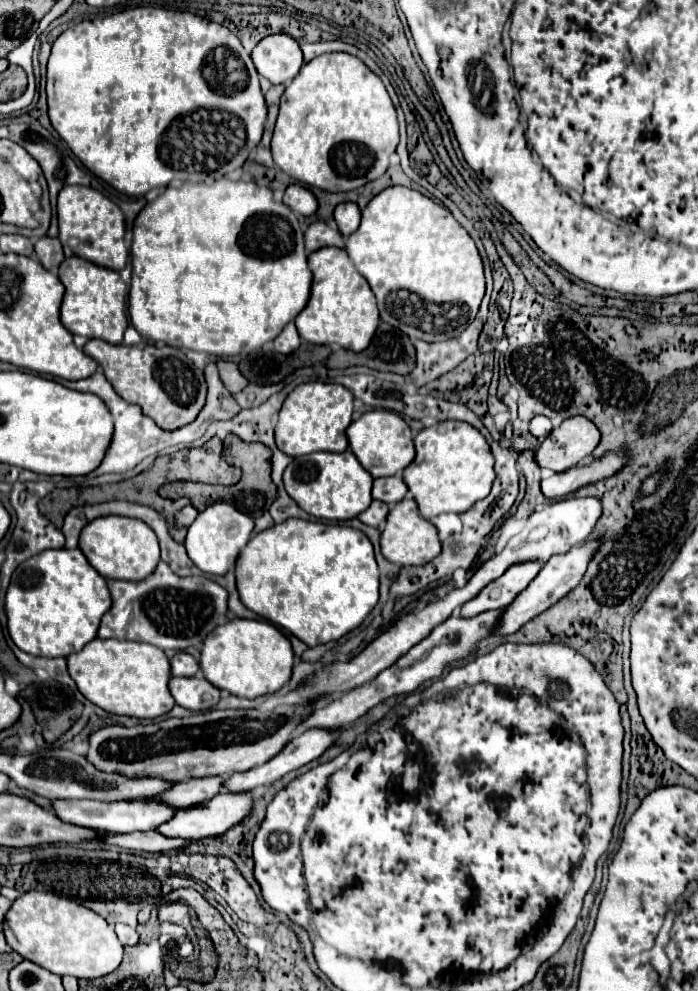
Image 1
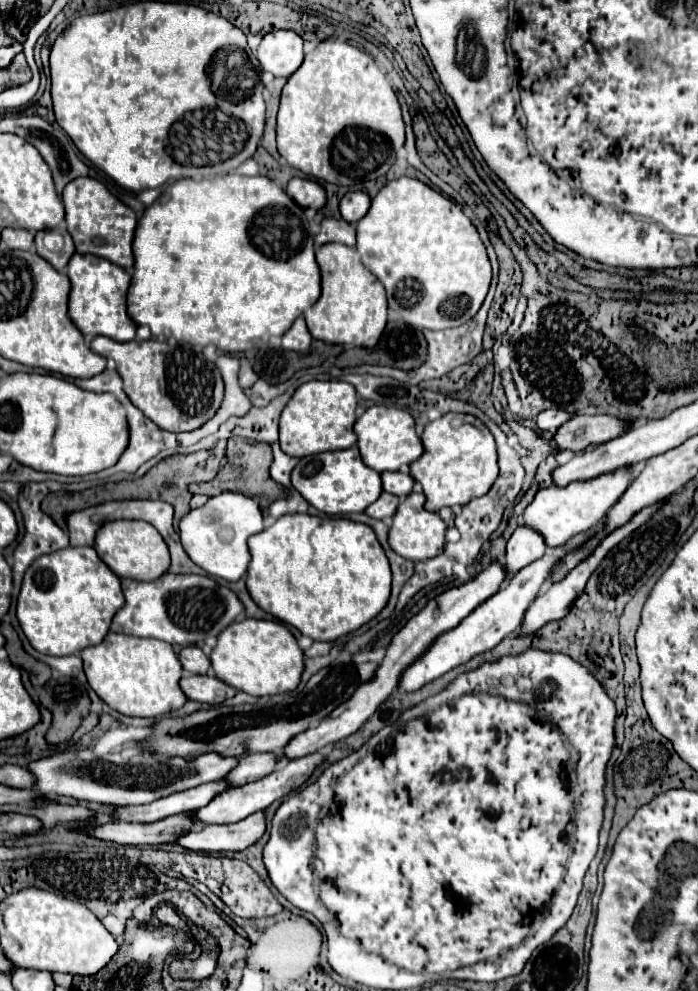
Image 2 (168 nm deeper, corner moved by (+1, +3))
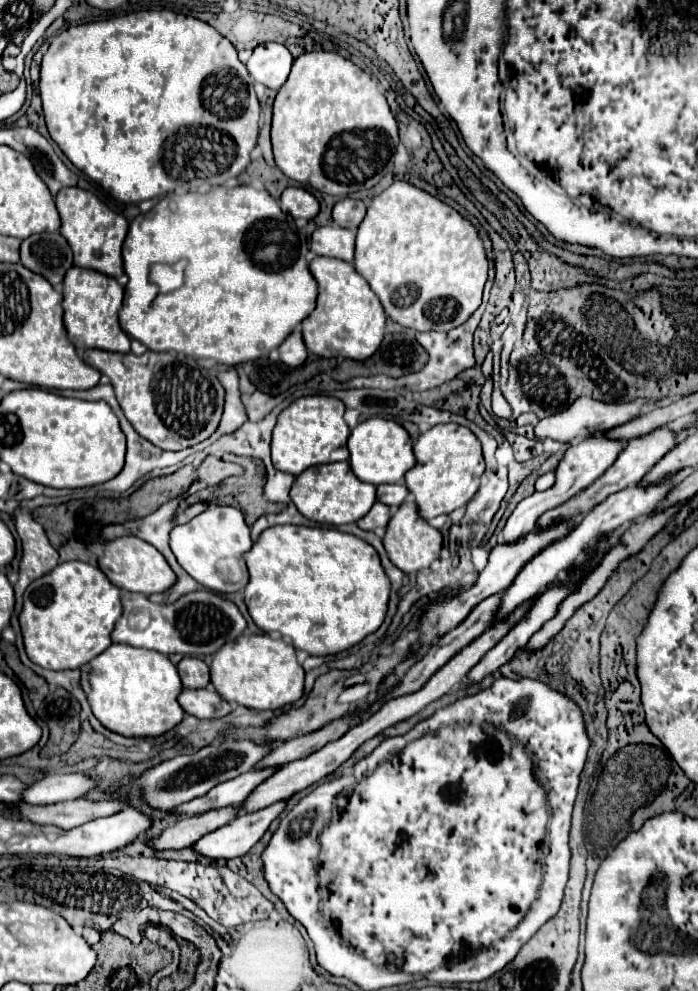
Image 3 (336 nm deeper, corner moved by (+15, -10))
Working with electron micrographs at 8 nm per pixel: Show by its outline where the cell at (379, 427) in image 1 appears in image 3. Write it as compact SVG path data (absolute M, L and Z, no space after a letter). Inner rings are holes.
M369 418L361 424L357 424L349 436L349 464L353 472L359 476L359 480L371 482L375 486L387 484L387 482L401 482L403 476L415 466L415 454L413 454L413 440L409 432L385 418Z

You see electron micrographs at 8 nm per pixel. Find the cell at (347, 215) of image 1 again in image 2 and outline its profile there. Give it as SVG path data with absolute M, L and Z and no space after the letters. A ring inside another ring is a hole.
M351 191L341 199L341 217L347 223L357 223L369 211L369 195L365 191Z

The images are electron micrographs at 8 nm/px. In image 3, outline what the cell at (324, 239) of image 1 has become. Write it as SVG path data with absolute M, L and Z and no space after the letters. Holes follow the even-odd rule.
M321 226L313 232L311 250L319 256L333 256L345 262L353 262L355 254L355 230L341 226Z

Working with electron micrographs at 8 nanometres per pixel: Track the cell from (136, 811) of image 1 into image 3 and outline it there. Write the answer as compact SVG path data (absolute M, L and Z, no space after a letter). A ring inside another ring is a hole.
M277 766L277 768L253 768L253 770L241 774L241 776L233 778L233 780L227 780L225 784L217 784L215 788L211 788L209 794L199 796L199 798L195 798L195 800L191 800L191 802L185 802L185 804L177 806L173 812L177 812L177 814L201 814L201 812L207 812L207 810L213 810L213 808L225 808L225 806L229 806L229 804L241 804L263 780L267 780L269 776L273 776L279 768L281 768L281 766Z

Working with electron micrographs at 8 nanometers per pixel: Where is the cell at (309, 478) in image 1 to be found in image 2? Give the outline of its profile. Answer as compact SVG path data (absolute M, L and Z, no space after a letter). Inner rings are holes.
M357 447L315 453L299 459L291 471L291 485L303 495L307 503L327 515L363 513L381 495L381 477L361 461Z

